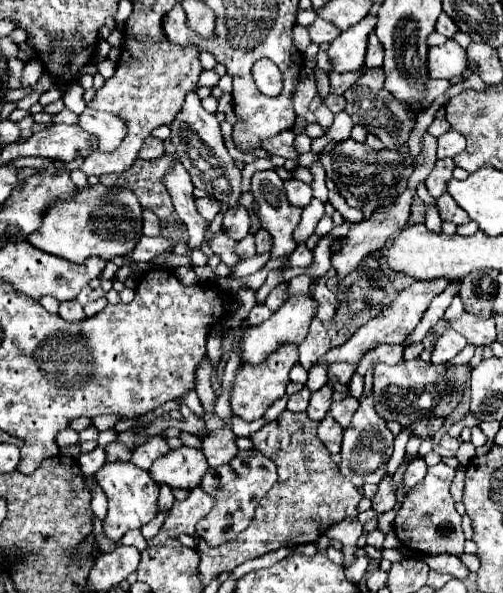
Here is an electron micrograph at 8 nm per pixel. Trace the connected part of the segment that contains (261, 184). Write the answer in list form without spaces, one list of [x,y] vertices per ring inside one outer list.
[[[274,169],[272,171],[260,171],[260,173],[254,173],[252,175],[252,193],[254,193],[254,201],[260,205],[260,211],[258,211],[260,225],[262,225],[262,229],[266,229],[272,235],[272,241],[274,241],[272,251],[270,251],[270,257],[272,259],[290,257],[294,253],[294,249],[296,249],[296,241],[292,237],[292,231],[296,229],[296,225],[300,221],[302,209],[300,207],[294,207],[286,199],[286,191],[284,191],[282,179],[278,177],[278,173]]]

